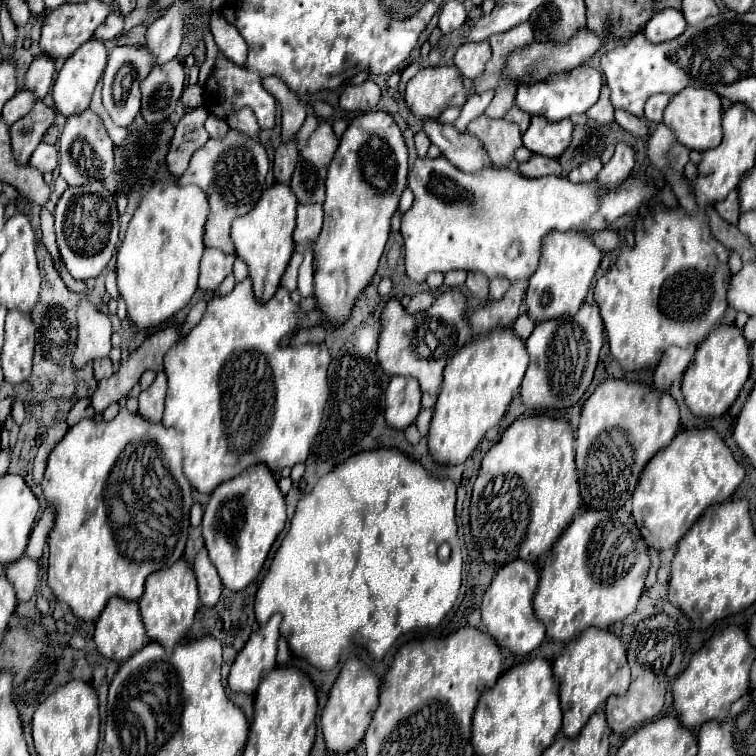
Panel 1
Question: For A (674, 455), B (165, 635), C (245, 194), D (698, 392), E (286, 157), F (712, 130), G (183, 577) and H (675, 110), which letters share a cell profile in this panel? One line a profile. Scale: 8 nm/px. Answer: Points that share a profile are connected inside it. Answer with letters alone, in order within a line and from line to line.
A
B G
C
D
E
F H

